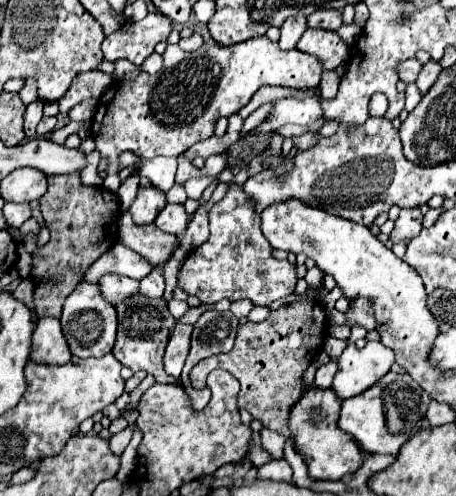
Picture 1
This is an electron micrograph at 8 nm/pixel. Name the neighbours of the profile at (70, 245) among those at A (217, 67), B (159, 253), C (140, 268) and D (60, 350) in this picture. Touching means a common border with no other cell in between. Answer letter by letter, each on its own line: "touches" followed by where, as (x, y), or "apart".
A: touches (108, 189)
B: touches (117, 227)
C: touches (98, 258)
D: touches (50, 316)

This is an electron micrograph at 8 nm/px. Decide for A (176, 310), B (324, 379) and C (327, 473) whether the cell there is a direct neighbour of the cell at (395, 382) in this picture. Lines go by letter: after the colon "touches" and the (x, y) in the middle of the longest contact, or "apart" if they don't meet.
A: apart
B: apart
C: touches (346, 431)

